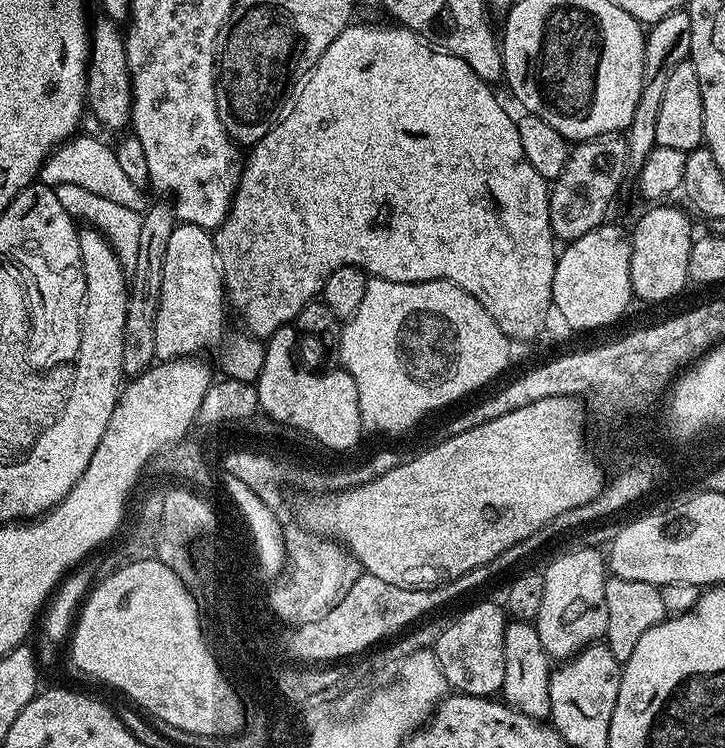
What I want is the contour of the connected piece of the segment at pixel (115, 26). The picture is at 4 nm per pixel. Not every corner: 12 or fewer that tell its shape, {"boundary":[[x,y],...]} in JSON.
{"boundary":[[90,28],[87,107],[104,128],[132,123],[122,28]]}

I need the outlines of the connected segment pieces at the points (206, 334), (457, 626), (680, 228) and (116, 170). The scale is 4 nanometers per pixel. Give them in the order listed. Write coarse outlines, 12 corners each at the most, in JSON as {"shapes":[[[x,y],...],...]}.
{"shapes":[[[177,223],[162,266],[157,361],[219,346],[226,293],[207,228]],[[476,604],[434,651],[449,689],[495,697],[506,612]],[[660,202],[631,229],[637,301],[689,287],[692,220]],[[77,134],[44,159],[38,180],[82,186],[138,213],[145,189],[115,151]]]}

